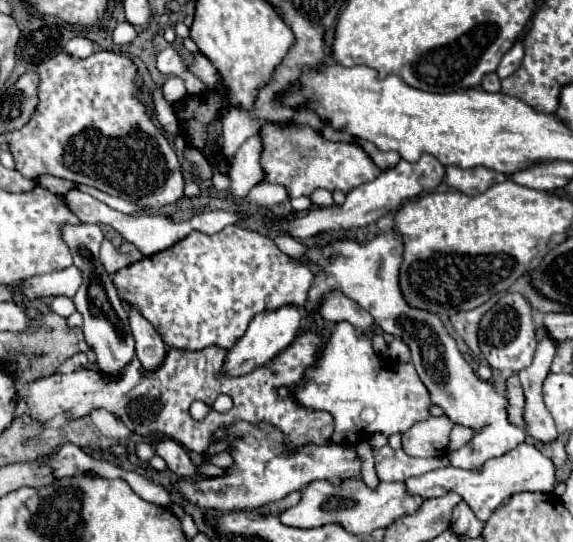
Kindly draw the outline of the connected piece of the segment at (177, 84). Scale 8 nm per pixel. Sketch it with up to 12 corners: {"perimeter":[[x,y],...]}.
{"perimeter":[[170,74],[164,80],[164,98],[174,104],[184,96],[184,80]]}

